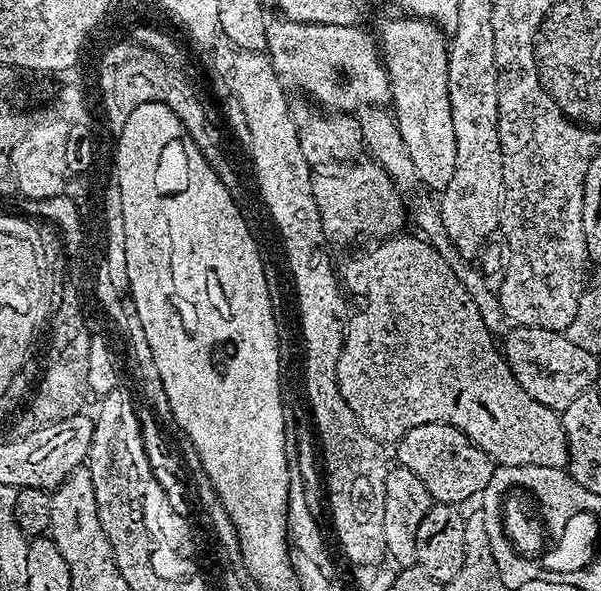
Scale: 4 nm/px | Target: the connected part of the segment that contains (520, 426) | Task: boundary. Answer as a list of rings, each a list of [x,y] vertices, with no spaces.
[[[398,233],[392,237],[386,237],[370,249],[366,255],[361,255],[353,263],[353,268],[349,271],[349,283],[358,291],[365,295],[365,304],[354,313],[348,316],[345,328],[345,344],[339,353],[339,365],[337,366],[337,380],[339,389],[351,405],[351,409],[357,412],[359,421],[373,437],[383,445],[396,444],[397,440],[403,437],[415,425],[424,423],[446,423],[455,429],[459,429],[468,439],[489,456],[494,464],[506,467],[507,465],[543,465],[544,467],[564,468],[569,461],[569,438],[565,436],[565,426],[561,423],[561,415],[552,411],[547,405],[535,401],[521,386],[516,377],[511,373],[511,369],[505,364],[505,356],[493,344],[494,332],[483,325],[483,317],[479,317],[479,309],[475,301],[471,301],[471,293],[459,281],[457,271],[452,267],[450,260],[444,259],[439,252],[424,238],[416,234],[405,235]]]

